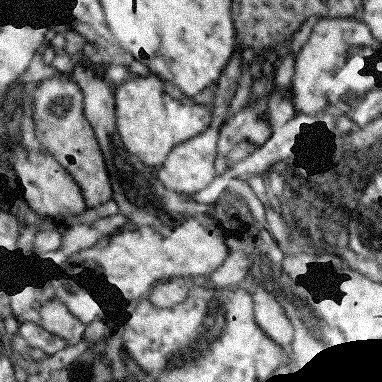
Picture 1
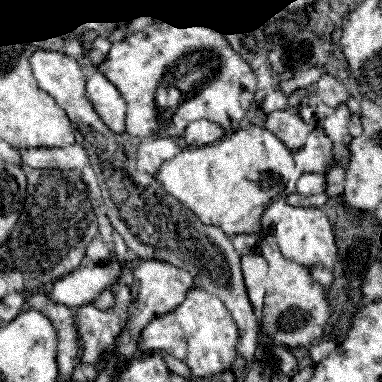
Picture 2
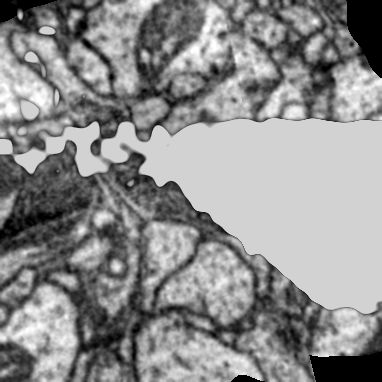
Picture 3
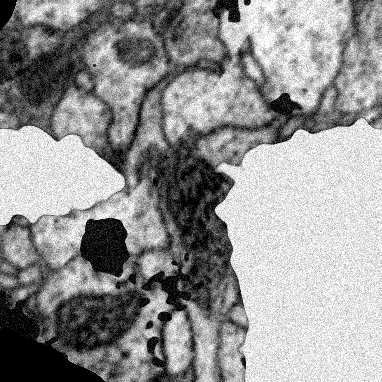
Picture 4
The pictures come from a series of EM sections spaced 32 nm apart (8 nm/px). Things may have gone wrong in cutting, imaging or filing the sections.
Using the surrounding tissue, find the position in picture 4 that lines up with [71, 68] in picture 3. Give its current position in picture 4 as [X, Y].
[194, 351]

